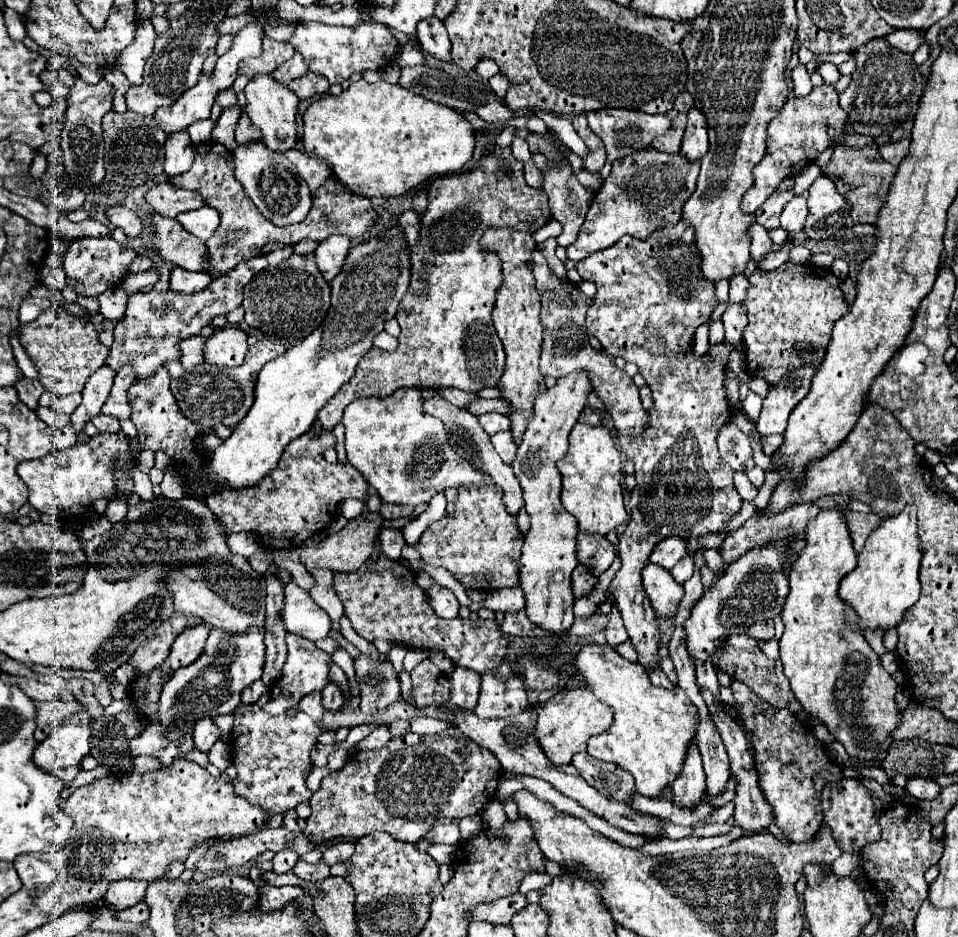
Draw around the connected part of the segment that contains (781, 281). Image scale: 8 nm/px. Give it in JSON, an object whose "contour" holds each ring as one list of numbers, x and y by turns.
{"contour":[[792,262,782,264,770,274,756,270,748,280,750,288,744,300,748,308,748,326,744,328,748,374,776,384,792,368,820,364,826,356,834,322,848,312,840,280,826,268]]}

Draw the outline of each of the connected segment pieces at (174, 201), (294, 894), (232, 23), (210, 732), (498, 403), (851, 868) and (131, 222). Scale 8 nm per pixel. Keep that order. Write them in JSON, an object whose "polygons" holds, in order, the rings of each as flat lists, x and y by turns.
{"polygons":[[[162,182,154,186,152,190,148,190,146,202,152,206,154,212,168,216,168,218,176,218,180,212,196,210,204,206,204,200,198,192,176,188,170,182]],[[266,884,260,890,260,910,262,912,272,912,272,910,282,908,288,900,302,898,302,896,304,896,304,890,300,886,282,886,282,888,276,888,276,886]],[[252,12,240,14,240,16,226,16,226,18,220,22,220,26,216,26,216,32,218,32,218,36,236,34,244,24,248,24,248,22,252,22,252,20,256,20,256,16,254,16]],[[204,718,202,722,196,722,194,734,192,734,194,748,198,748,200,752,208,752,218,738,220,738,220,730,210,722,210,718]],[[474,400,464,406,472,416,488,414,488,412,498,412,498,414,508,414,508,406,502,400]],[[844,852,838,860,832,862,832,870,836,872,836,876,854,876,858,872,858,864,860,864,858,854]],[[114,206,114,208,106,208,104,210,108,222,112,228,120,228,124,230,130,238,136,238,142,230,142,224,140,224,140,218,136,216,136,212,124,208,124,206]]]}

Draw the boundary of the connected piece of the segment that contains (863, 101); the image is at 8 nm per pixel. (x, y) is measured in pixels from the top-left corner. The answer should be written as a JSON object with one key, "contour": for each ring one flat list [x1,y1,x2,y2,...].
{"contour":[[880,38,854,52,854,60,858,68,852,74,850,86,840,94,840,106,848,112,854,128,898,128,914,116,926,80,912,62,912,56,888,48,884,38]]}

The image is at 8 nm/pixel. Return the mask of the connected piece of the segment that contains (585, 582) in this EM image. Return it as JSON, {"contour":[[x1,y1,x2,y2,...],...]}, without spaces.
{"contour":[[578,564,572,572,572,592,574,592,574,596,576,598,588,596,592,592,594,584,596,584,596,578,582,564]]}

